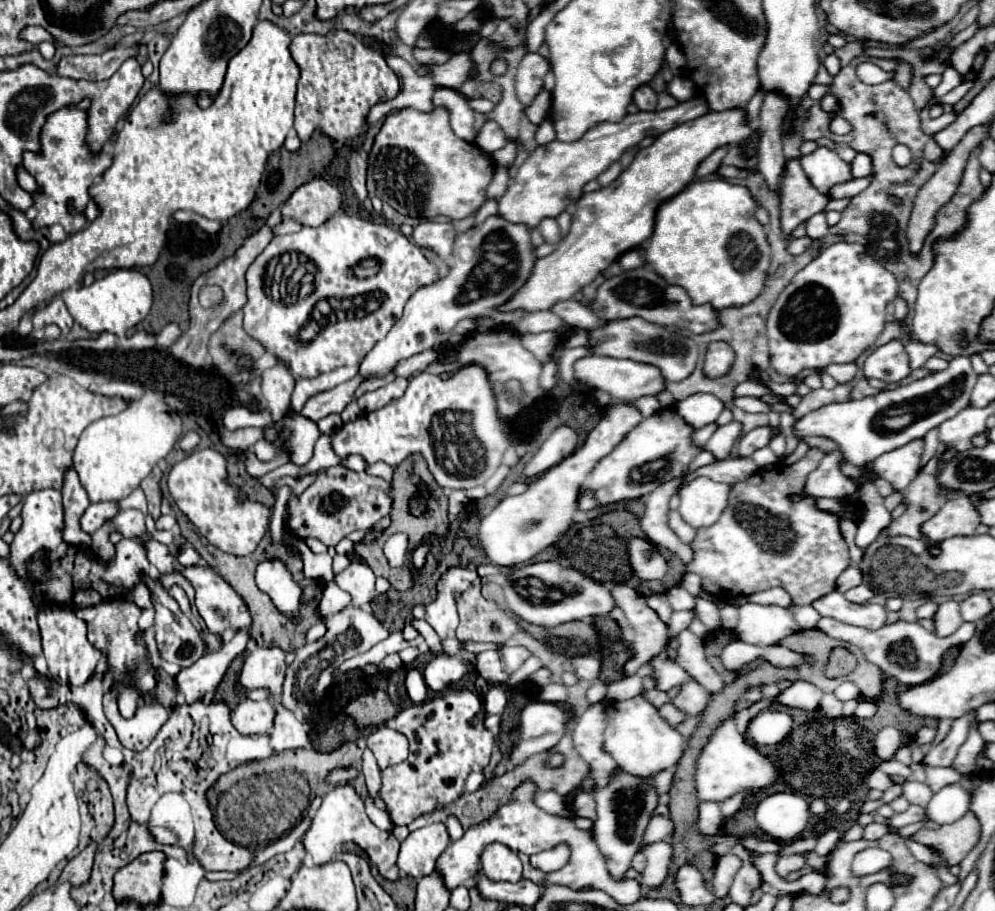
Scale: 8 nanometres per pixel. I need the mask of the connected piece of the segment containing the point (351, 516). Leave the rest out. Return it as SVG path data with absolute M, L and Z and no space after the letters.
M342 465L330 467L318 475L318 479L298 497L290 501L286 529L300 539L316 537L328 547L336 547L344 537L354 531L368 529L392 511L392 485L380 477L356 473Z

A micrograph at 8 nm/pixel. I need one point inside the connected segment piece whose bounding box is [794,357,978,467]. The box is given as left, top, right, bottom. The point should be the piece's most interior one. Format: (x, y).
(863, 429)

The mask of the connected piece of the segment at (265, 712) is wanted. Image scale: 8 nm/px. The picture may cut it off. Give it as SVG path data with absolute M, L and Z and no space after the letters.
M244 699L232 711L232 725L244 735L268 733L274 725L274 717L276 709L270 701Z

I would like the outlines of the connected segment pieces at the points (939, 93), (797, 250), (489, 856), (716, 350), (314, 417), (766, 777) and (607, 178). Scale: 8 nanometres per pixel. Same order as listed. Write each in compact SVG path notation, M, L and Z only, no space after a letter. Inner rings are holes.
M949 67L942 74L941 83L932 90L932 96L943 97L945 94L950 92L953 88L958 86L958 72L953 67Z
M808 237L792 239L792 241L788 243L788 253L790 253L790 255L800 255L800 253L804 253L810 245L812 245L812 241L810 241Z
M490 843L482 853L482 871L492 881L516 883L522 877L522 861L506 845Z
M712 343L706 353L704 373L708 377L724 375L724 371L728 371L728 367L732 367L732 359L734 359L734 355L732 355L732 347L728 347L728 343Z
M356 375L350 381L338 385L330 391L324 391L324 393L318 393L318 395L310 397L308 403L302 409L302 417L310 419L310 421L318 421L318 419L322 419L330 413L342 413L346 409L346 405L356 399L354 393L364 381L368 381L368 377Z
M732 719L722 721L708 743L704 745L702 753L696 761L696 793L700 801L724 801L736 795L742 789L762 789L772 785L776 779L776 769L768 757L758 753L752 745L746 745L742 735L736 731L736 723Z
M616 161L616 163L612 163L606 171L602 171L596 179L598 179L598 183L600 183L602 187L608 187L608 183L612 183L620 173L622 173L622 167L620 167L620 163Z

